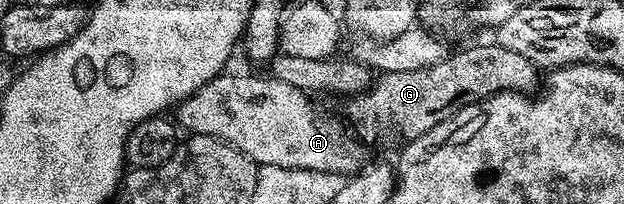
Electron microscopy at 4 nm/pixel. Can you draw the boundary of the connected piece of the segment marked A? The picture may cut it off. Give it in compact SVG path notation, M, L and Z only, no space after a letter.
M221 72L214 80L210 80L198 92L184 99L175 107L175 121L188 129L189 135L201 134L216 138L236 146L257 167L277 166L287 170L318 170L327 174L343 174L351 176L365 165L365 147L346 129L345 123L331 118L324 110L319 110L307 90L300 90L283 80L269 76L259 78L256 74L228 74Z

